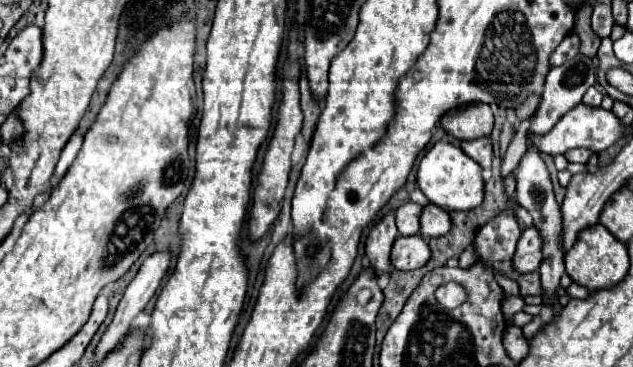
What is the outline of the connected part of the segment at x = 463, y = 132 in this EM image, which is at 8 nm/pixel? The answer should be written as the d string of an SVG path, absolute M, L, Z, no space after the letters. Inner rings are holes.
M469 104L455 110L449 110L441 118L441 126L449 136L457 140L475 140L481 136L489 136L493 130L493 114L487 104ZM461 114L469 114L461 118Z

